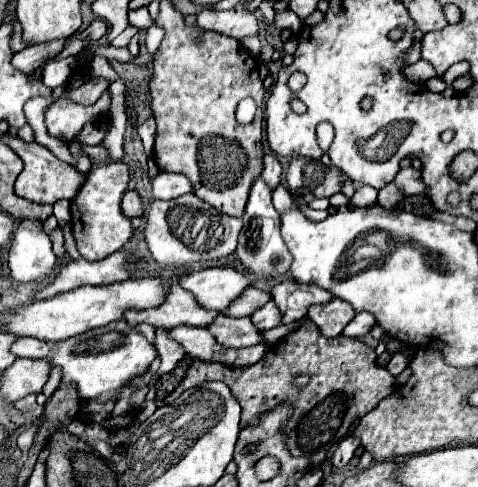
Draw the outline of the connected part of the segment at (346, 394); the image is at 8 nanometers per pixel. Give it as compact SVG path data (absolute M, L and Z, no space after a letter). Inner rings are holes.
M305 318L297 330L283 336L271 350L259 360L259 364L247 368L231 368L219 362L193 360L181 384L165 398L165 404L173 404L183 390L197 388L203 382L225 382L233 398L241 404L241 428L257 424L261 414L271 412L279 404L291 404L293 414L283 424L283 436L293 456L315 456L329 450L339 438L343 438L355 418L371 412L393 390L393 376L377 364L377 354L365 342L355 338L325 338L317 326ZM307 374L311 382L305 388L295 388L293 378Z

